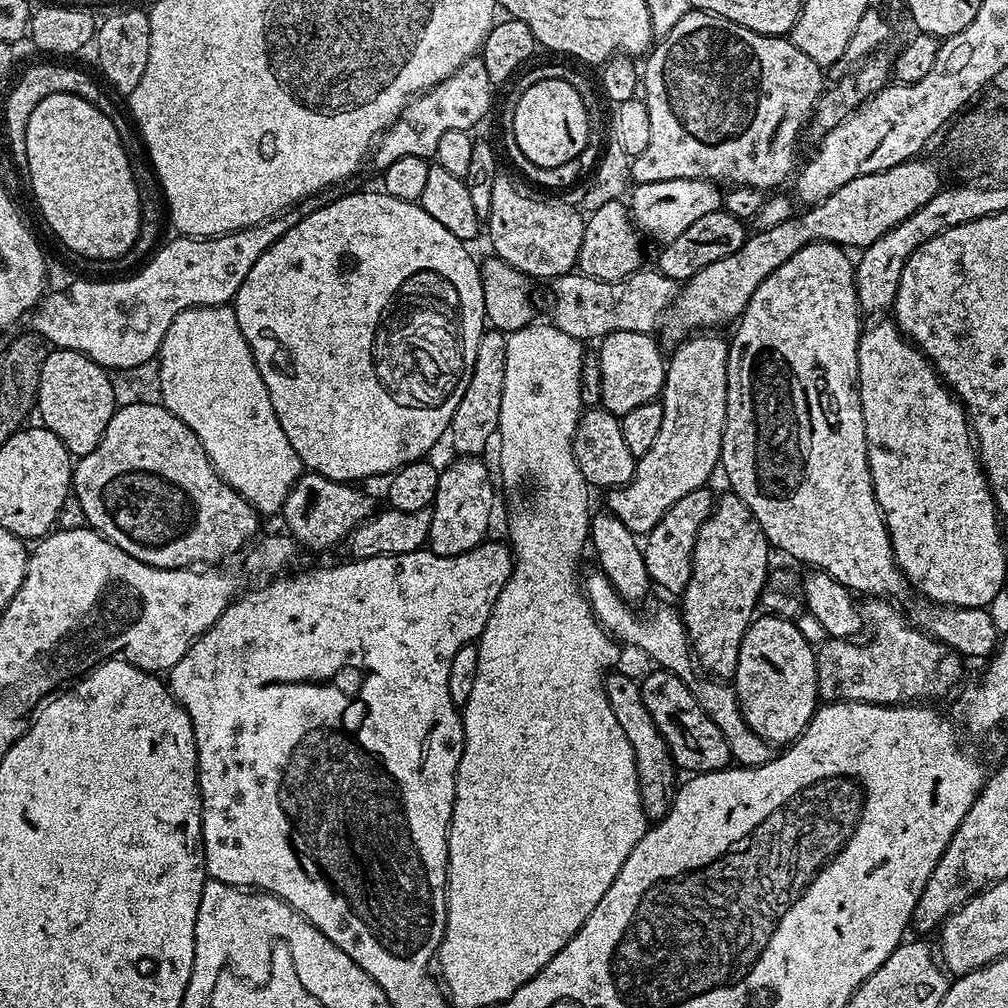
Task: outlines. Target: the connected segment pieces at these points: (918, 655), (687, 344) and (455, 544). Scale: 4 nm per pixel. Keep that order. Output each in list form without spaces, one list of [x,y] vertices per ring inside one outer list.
[[[884,598],[869,601],[862,608],[867,627],[872,627],[869,640],[828,638],[821,648],[815,649],[819,695],[828,702],[853,700],[893,706],[936,702],[932,700],[946,695],[960,680],[961,657],[942,642],[915,628],[907,615],[892,605],[895,603]]]
[[[693,334],[683,341],[675,349],[676,352],[667,361],[667,372],[665,374],[664,388],[662,393],[662,430],[658,430],[658,438],[654,438],[654,446],[650,450],[646,450],[646,454],[642,454],[636,461],[636,469],[631,480],[623,486],[617,486],[607,493],[608,504],[607,511],[618,518],[618,522],[622,522],[622,526],[626,526],[626,530],[637,534],[646,534],[650,530],[654,530],[654,526],[658,526],[658,522],[662,518],[662,514],[666,514],[666,510],[670,510],[670,506],[674,506],[674,502],[678,502],[678,498],[683,498],[685,494],[690,494],[690,490],[698,490],[705,487],[709,483],[708,479],[712,476],[712,471],[717,471],[720,463],[720,451],[722,450],[722,438],[724,437],[724,423],[726,422],[726,414],[728,413],[728,345],[729,341],[724,340],[720,334]]]
[[[456,458],[453,459],[453,464],[446,467],[441,471],[440,477],[438,478],[438,490],[436,491],[436,497],[434,498],[434,502],[432,503],[432,521],[430,522],[430,534],[428,535],[428,543],[427,547],[434,554],[438,554],[439,556],[457,556],[458,554],[462,554],[463,552],[469,552],[471,548],[476,548],[482,543],[485,543],[486,537],[484,536],[488,532],[488,523],[492,520],[492,503],[496,500],[496,492],[492,489],[492,480],[488,477],[488,468],[483,464],[483,459],[480,458]]]

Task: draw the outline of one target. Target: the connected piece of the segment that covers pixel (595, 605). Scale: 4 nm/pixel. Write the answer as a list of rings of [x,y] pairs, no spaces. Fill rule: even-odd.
[[[593,570],[589,576],[585,575],[582,580],[582,587],[597,622],[608,631],[613,640],[621,645],[632,645],[645,651],[653,665],[659,666],[667,672],[672,672],[678,679],[691,687],[697,701],[701,704],[702,710],[721,730],[722,737],[729,746],[731,759],[737,765],[756,768],[772,759],[774,755],[773,745],[762,739],[758,734],[754,734],[754,730],[750,730],[748,723],[744,721],[744,715],[740,713],[740,701],[736,698],[735,687],[731,683],[721,682],[715,678],[696,680],[695,674],[692,673],[692,668],[694,669],[692,646],[688,643],[684,622],[680,619],[680,613],[675,607],[656,608],[649,616],[639,616],[636,613],[637,609],[616,593],[612,588],[612,583],[599,570]]]

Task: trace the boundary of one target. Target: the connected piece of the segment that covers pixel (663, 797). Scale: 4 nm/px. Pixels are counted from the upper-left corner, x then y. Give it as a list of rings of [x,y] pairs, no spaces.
[[[615,670],[604,677],[604,689],[610,702],[610,710],[614,710],[614,718],[618,718],[618,726],[626,730],[626,738],[630,738],[630,746],[634,750],[642,810],[649,821],[655,822],[668,813],[668,807],[672,804],[672,797],[678,787],[678,768],[673,763],[668,746],[660,736],[650,712],[642,702],[640,683],[641,681],[628,678]]]

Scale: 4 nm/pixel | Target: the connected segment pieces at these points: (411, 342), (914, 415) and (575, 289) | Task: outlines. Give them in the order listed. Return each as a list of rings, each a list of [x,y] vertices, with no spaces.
[[[382,190],[376,192],[352,192],[349,196],[340,196],[333,204],[323,204],[313,210],[309,216],[301,216],[297,224],[290,230],[286,230],[286,234],[282,234],[282,238],[278,238],[278,242],[274,242],[274,246],[270,246],[270,250],[266,250],[266,254],[262,254],[262,258],[258,258],[258,262],[254,262],[254,266],[250,270],[250,274],[246,274],[246,282],[242,282],[242,286],[236,291],[236,299],[234,301],[234,309],[237,314],[238,324],[241,326],[242,334],[249,344],[250,350],[253,352],[253,358],[256,360],[257,369],[261,372],[262,382],[265,383],[266,390],[269,391],[270,402],[276,411],[278,422],[281,423],[286,436],[290,443],[297,451],[298,458],[301,459],[303,467],[309,472],[317,472],[331,480],[341,482],[364,482],[369,477],[364,472],[364,412],[372,410],[372,388],[368,384],[364,384],[364,330],[370,328],[366,326],[368,320],[372,320],[372,330],[380,328],[382,318],[386,318],[386,314],[390,314],[390,310],[394,308],[396,302],[400,302],[400,312],[398,314],[410,314],[406,322],[410,326],[402,326],[404,330],[398,330],[394,334],[388,334],[388,326],[386,330],[380,330],[382,334],[378,336],[376,332],[376,344],[372,346],[372,370],[374,372],[375,385],[378,388],[378,394],[382,398],[380,406],[380,418],[384,420],[384,464],[380,464],[380,478],[387,477],[396,471],[397,468],[405,468],[407,464],[412,464],[416,460],[423,460],[429,455],[428,451],[439,442],[445,439],[446,433],[452,427],[452,419],[454,418],[454,410],[458,410],[458,402],[462,402],[462,394],[466,394],[466,386],[470,386],[470,374],[474,374],[474,362],[478,358],[478,348],[468,348],[468,340],[464,340],[464,324],[454,324],[454,334],[438,334],[444,336],[444,340],[450,342],[450,354],[452,354],[452,370],[448,370],[448,350],[442,350],[442,364],[444,366],[444,354],[446,354],[446,370],[436,368],[434,354],[434,344],[426,344],[426,342],[434,342],[434,334],[422,334],[420,330],[424,330],[424,326],[428,328],[428,318],[420,316],[420,314],[428,314],[426,306],[464,306],[464,300],[460,298],[444,298],[444,294],[438,292],[430,292],[424,288],[424,284],[418,282],[418,278],[424,276],[444,276],[449,269],[444,264],[428,264],[424,263],[424,256],[427,254],[430,246],[434,251],[438,252],[442,247],[455,247],[459,250],[455,254],[455,260],[460,263],[457,265],[466,265],[472,273],[480,272],[480,264],[477,263],[470,253],[467,252],[469,245],[463,240],[454,238],[454,234],[450,234],[450,230],[446,230],[446,226],[441,226],[434,218],[430,218],[430,214],[426,214],[426,210],[420,207],[419,203],[411,200],[403,200],[402,198],[394,198],[390,194],[386,194]]]
[[[895,323],[876,324],[865,331],[860,338],[860,401],[862,402],[862,418],[866,426],[866,442],[868,443],[868,465],[872,475],[872,485],[880,513],[884,515],[884,525],[888,527],[888,536],[892,539],[892,553],[896,556],[896,564],[913,589],[916,588],[921,597],[937,604],[947,604],[953,608],[983,608],[988,606],[995,595],[1005,587],[1004,584],[1004,544],[1000,541],[1002,525],[998,519],[996,500],[988,486],[988,478],[978,459],[978,449],[970,431],[968,413],[963,404],[952,395],[947,384],[932,367],[932,361],[896,327]]]
[[[637,270],[621,280],[596,280],[583,274],[557,276],[552,284],[552,316],[550,323],[562,334],[581,342],[599,341],[615,331],[655,333],[668,307],[676,299],[677,281],[666,278],[658,270]]]

